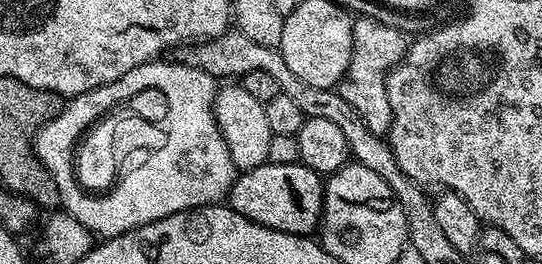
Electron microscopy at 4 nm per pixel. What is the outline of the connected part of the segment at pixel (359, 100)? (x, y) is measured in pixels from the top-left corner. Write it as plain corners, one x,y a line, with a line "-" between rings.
358,16
353,22
353,50
351,63
343,75
339,92
343,99
359,113
360,119
373,132
388,134
393,113
389,110
385,78
390,68
401,62
407,52
407,37
395,25
384,25
370,17

